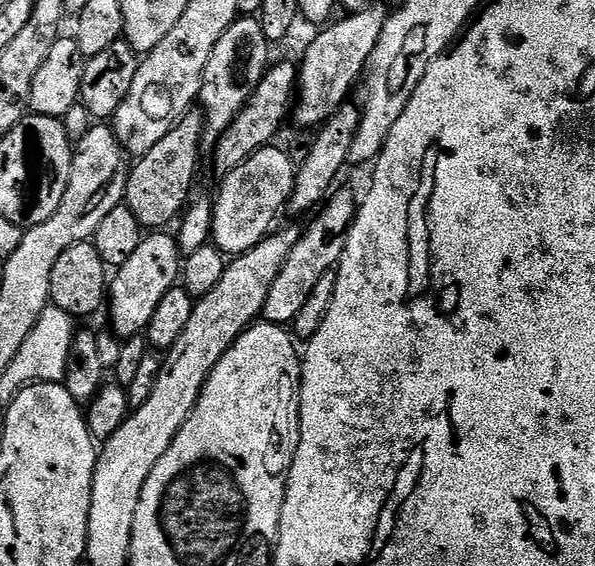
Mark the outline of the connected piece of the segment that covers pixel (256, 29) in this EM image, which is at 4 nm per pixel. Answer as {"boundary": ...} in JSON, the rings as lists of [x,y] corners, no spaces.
{"boundary":[[[238,17],[229,25],[226,33],[218,37],[218,45],[214,45],[204,76],[200,78],[198,94],[198,103],[204,106],[207,130],[209,127],[215,133],[222,133],[244,108],[252,90],[260,84],[260,78],[270,66],[268,50],[268,38],[266,33],[262,33],[262,25],[256,17]]]}

